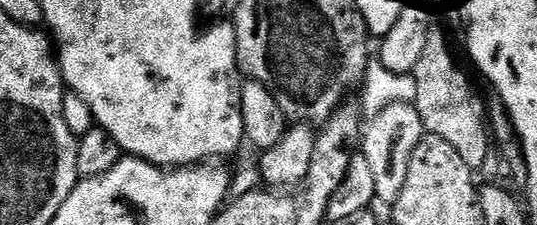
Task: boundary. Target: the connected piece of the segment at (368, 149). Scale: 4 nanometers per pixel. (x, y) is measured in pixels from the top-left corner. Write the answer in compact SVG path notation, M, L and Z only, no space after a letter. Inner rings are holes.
M414 103L389 105L370 121L361 137L361 154L369 158L369 167L377 181L375 198L380 205L395 205L401 190L405 190L405 178L409 178L409 162L413 158L413 150L423 141L424 135L421 114L415 109Z

